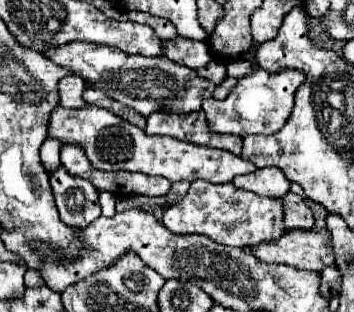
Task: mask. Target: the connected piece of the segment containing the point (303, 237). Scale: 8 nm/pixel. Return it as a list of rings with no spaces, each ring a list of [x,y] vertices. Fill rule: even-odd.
[[[291,183],[290,191],[305,198],[305,203],[316,216],[316,225],[312,229],[290,229],[290,231],[284,231],[278,241],[264,241],[264,243],[260,243],[256,247],[250,247],[250,253],[262,263],[284,263],[284,265],[292,265],[292,267],[308,269],[308,271],[320,271],[324,265],[334,265],[332,247],[330,247],[330,241],[328,241],[328,229],[324,225],[326,211],[322,211],[321,205],[307,198],[302,187],[297,183]]]

